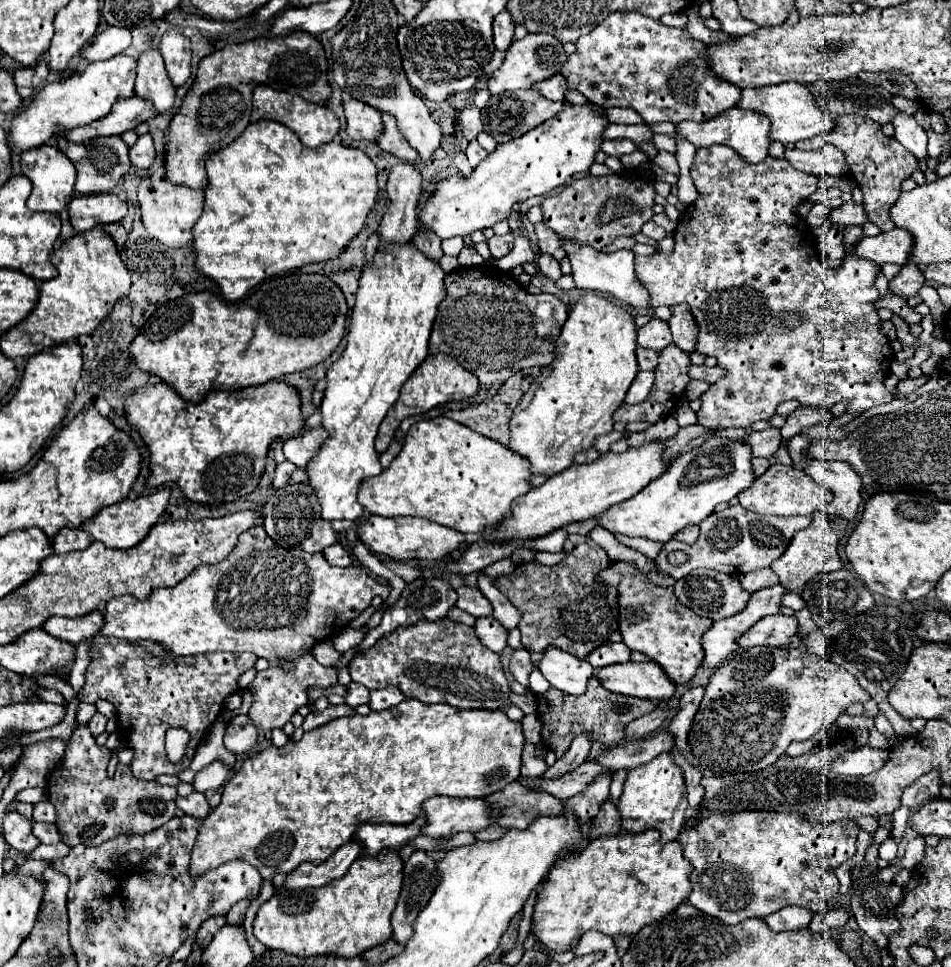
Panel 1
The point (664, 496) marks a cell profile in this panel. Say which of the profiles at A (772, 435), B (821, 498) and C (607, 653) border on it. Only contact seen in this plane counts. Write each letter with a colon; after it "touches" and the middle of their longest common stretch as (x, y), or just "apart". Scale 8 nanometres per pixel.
A: touches (749, 448)
B: touches (747, 487)
C: apart

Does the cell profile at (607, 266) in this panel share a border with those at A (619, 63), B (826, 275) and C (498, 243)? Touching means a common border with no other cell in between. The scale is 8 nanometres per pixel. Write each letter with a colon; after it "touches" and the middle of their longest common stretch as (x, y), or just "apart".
A: apart
B: touches (640, 282)
C: apart

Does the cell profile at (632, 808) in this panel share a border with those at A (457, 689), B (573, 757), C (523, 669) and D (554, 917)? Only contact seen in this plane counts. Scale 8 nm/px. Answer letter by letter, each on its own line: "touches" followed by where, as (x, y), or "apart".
A: apart
B: apart
C: apart
D: touches (649, 829)

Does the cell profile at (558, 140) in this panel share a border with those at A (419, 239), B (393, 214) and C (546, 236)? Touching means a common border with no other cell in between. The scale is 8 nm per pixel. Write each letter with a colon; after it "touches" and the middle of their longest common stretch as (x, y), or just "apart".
A: touches (431, 230)
B: touches (418, 218)
C: apart

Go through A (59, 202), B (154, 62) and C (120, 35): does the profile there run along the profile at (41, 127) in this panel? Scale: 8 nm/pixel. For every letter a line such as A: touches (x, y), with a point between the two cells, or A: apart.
A: touches (36, 147)
B: touches (135, 77)
C: touches (106, 59)

